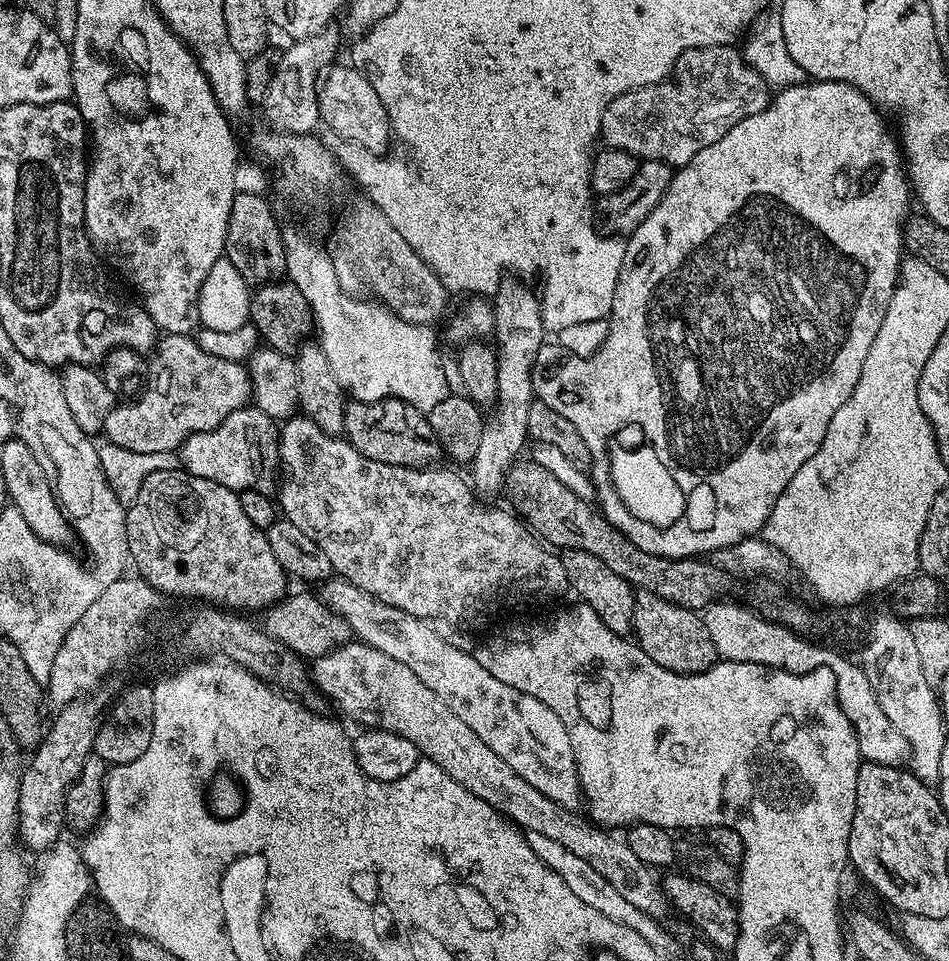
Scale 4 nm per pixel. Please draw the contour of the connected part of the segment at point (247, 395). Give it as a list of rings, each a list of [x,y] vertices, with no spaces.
[[[168,334],[151,353],[147,384],[131,402],[109,408],[102,436],[107,443],[138,454],[175,453],[186,437],[214,430],[234,410],[249,407],[251,400],[252,383],[241,361],[210,354],[191,335]]]

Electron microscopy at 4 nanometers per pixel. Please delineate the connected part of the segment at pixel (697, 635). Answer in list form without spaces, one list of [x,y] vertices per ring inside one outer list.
[[[640,592],[637,595],[634,640],[642,651],[654,658],[658,666],[675,673],[688,675],[704,672],[718,662],[714,642],[710,640],[710,630],[706,630],[703,615],[674,602],[666,602],[666,598],[658,598],[658,594]]]

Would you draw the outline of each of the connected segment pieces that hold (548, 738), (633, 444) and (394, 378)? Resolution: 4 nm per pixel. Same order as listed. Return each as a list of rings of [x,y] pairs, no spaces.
[[[329,578],[323,581],[322,588],[323,603],[348,623],[349,633],[359,643],[368,644],[374,650],[382,650],[382,654],[390,654],[390,658],[402,662],[402,666],[410,666],[410,670],[414,670],[414,674],[418,674],[418,678],[422,678],[422,682],[426,682],[426,686],[430,686],[430,690],[434,690],[434,694],[438,694],[438,698],[442,698],[442,702],[446,702],[446,706],[450,706],[450,710],[454,710],[454,714],[458,714],[458,718],[462,718],[462,722],[466,722],[466,726],[470,726],[470,730],[474,730],[474,734],[478,734],[478,738],[482,738],[482,742],[486,742],[486,746],[490,746],[498,758],[502,758],[502,762],[510,765],[514,774],[526,778],[534,790],[542,790],[542,794],[558,802],[558,806],[571,812],[581,811],[582,793],[574,746],[570,746],[570,734],[566,734],[562,718],[558,718],[550,706],[538,702],[538,698],[522,690],[514,690],[514,686],[506,686],[506,682],[498,682],[498,678],[484,669],[482,662],[478,662],[471,651],[463,652],[450,646],[434,632],[428,622],[419,620],[405,610],[386,606],[386,602],[378,602],[378,598],[366,594],[349,580]]]
[[[818,80],[781,87],[769,99],[768,105],[762,111],[758,114],[750,114],[750,118],[742,118],[742,122],[730,126],[730,130],[726,130],[726,134],[722,134],[722,138],[718,138],[718,142],[710,142],[710,146],[706,146],[706,150],[698,150],[698,154],[694,154],[694,158],[690,158],[690,162],[679,165],[675,169],[666,194],[658,202],[658,206],[654,206],[654,210],[650,210],[646,222],[642,222],[642,226],[635,228],[627,237],[622,270],[618,274],[618,286],[614,290],[612,310],[606,320],[608,333],[605,334],[600,349],[593,356],[584,357],[579,356],[576,352],[571,352],[568,348],[563,348],[560,344],[545,342],[538,350],[532,366],[532,390],[535,399],[550,406],[555,413],[562,414],[566,421],[577,428],[578,434],[582,436],[582,441],[586,442],[586,447],[590,452],[592,460],[590,479],[592,485],[596,487],[595,499],[600,500],[599,511],[604,519],[609,524],[613,524],[627,540],[634,542],[634,546],[655,556],[700,558],[705,554],[716,552],[719,548],[755,537],[770,518],[782,490],[786,490],[786,486],[790,486],[790,478],[794,478],[794,474],[798,474],[798,470],[802,470],[802,462],[806,462],[806,458],[810,458],[814,454],[814,450],[818,450],[818,446],[822,446],[822,438],[826,438],[826,426],[830,426],[830,418],[834,418],[834,414],[838,414],[838,406],[842,406],[842,402],[846,402],[846,398],[850,398],[850,394],[862,374],[862,362],[866,362],[866,354],[870,351],[870,345],[874,343],[874,334],[878,334],[878,326],[882,326],[882,318],[886,318],[890,298],[896,289],[896,279],[900,277],[900,261],[902,253],[905,251],[904,221],[910,212],[908,209],[910,181],[906,171],[906,161],[893,129],[891,132],[884,125],[883,118],[885,119],[881,109],[877,108],[864,93],[849,84],[833,80]]]
[[[327,251],[322,254],[314,254],[304,258],[296,252],[287,252],[288,254],[288,271],[286,273],[287,279],[293,284],[297,290],[302,294],[302,298],[306,298],[306,302],[312,307],[312,315],[314,317],[315,327],[320,328],[320,337],[318,337],[318,343],[321,350],[326,354],[326,362],[330,362],[330,370],[334,370],[334,378],[338,378],[341,388],[346,390],[349,387],[355,389],[355,399],[365,400],[366,402],[374,402],[375,400],[384,400],[384,393],[389,393],[393,399],[404,400],[410,406],[414,406],[418,411],[428,413],[434,406],[438,406],[438,402],[442,402],[442,398],[449,395],[450,388],[448,388],[448,380],[444,377],[444,368],[436,361],[436,336],[432,333],[431,327],[422,324],[411,324],[406,322],[402,318],[398,318],[392,312],[389,312],[383,304],[379,302],[373,302],[368,298],[357,298],[355,295],[349,294],[340,287],[338,278],[336,277],[336,271],[332,265],[331,255]]]

